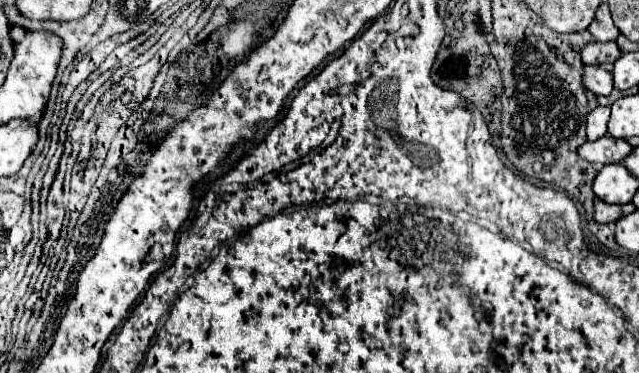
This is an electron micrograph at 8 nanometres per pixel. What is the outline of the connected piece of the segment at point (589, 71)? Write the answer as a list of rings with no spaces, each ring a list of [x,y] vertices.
[[[586,65],[584,67],[584,85],[588,87],[588,91],[596,95],[610,95],[610,91],[614,89],[612,73],[596,65]]]

